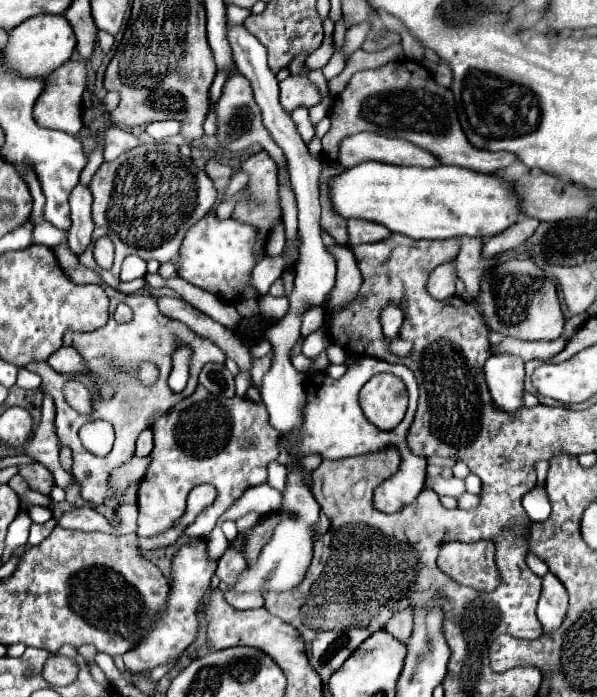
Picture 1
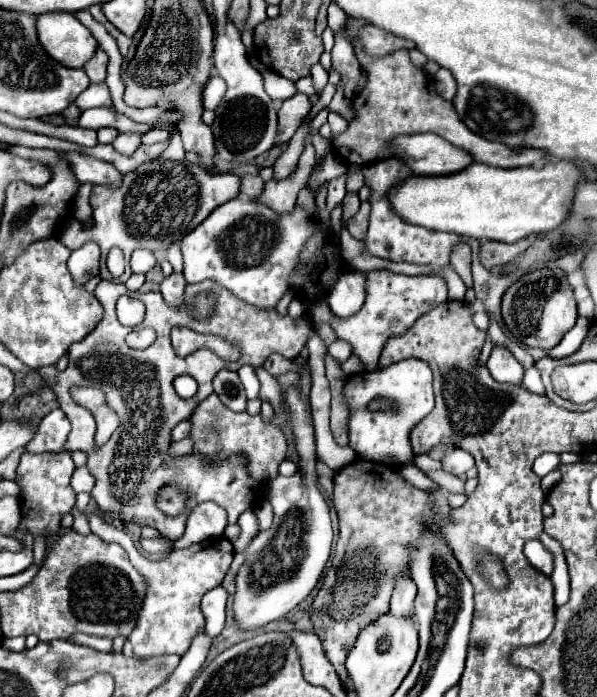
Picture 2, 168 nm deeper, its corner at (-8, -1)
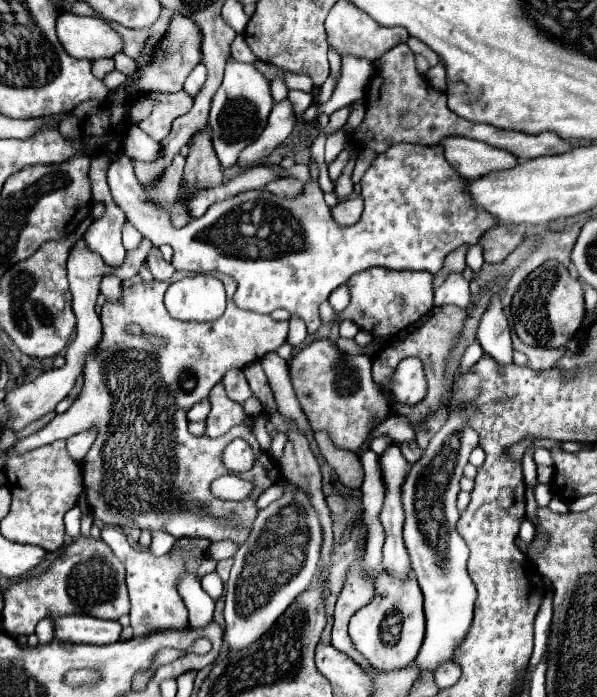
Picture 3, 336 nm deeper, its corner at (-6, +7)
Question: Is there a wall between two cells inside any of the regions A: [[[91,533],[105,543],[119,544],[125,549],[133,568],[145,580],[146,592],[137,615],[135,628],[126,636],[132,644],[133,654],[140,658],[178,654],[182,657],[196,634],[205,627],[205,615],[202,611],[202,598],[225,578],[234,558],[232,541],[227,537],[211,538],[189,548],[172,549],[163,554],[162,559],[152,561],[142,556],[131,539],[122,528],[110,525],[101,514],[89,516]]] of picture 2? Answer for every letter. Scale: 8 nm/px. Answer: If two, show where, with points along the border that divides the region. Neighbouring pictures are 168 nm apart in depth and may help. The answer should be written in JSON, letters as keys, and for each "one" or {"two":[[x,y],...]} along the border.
{"A":"one"}

